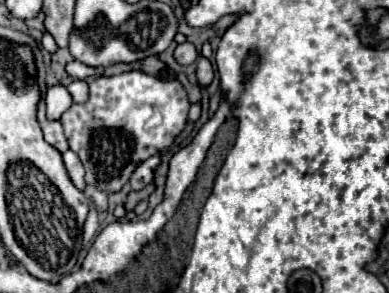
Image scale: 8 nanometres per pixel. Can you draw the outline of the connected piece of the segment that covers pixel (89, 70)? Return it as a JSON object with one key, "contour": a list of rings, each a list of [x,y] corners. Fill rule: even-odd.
{"contour":[[[72,60],[72,62],[68,62],[68,64],[66,64],[66,72],[68,72],[72,78],[86,80],[88,76],[96,76],[96,74],[98,74],[98,68],[92,68],[92,66],[86,66],[84,62]]]}

